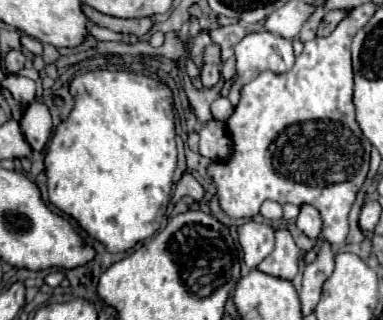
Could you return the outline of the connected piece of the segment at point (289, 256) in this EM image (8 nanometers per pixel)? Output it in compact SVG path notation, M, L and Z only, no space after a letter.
M282 229L282 231L276 231L274 251L258 265L258 269L268 275L292 281L298 273L300 257L302 257L302 251L296 247L292 235L286 229Z

